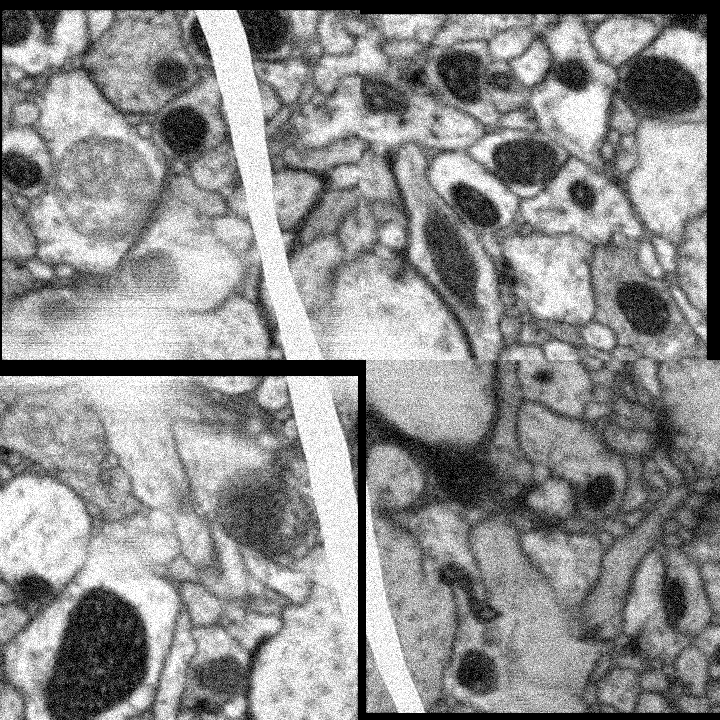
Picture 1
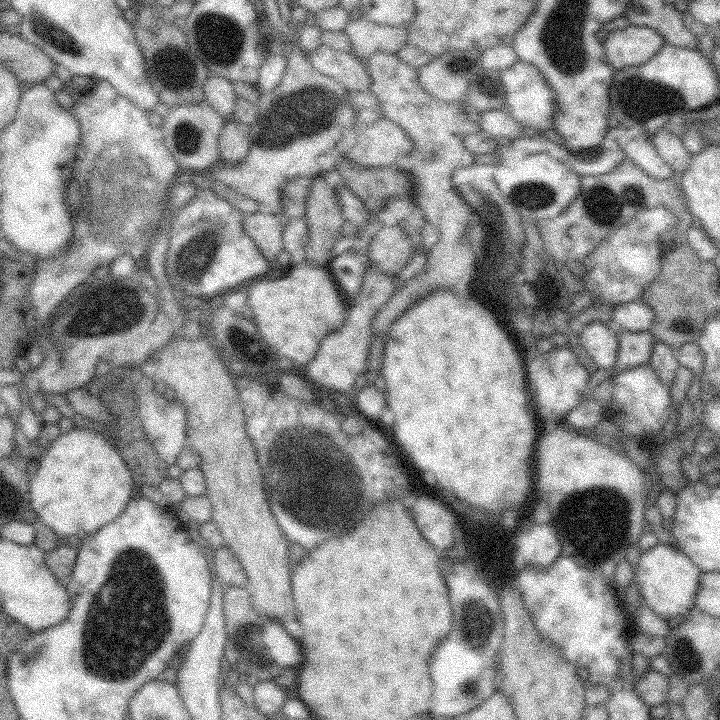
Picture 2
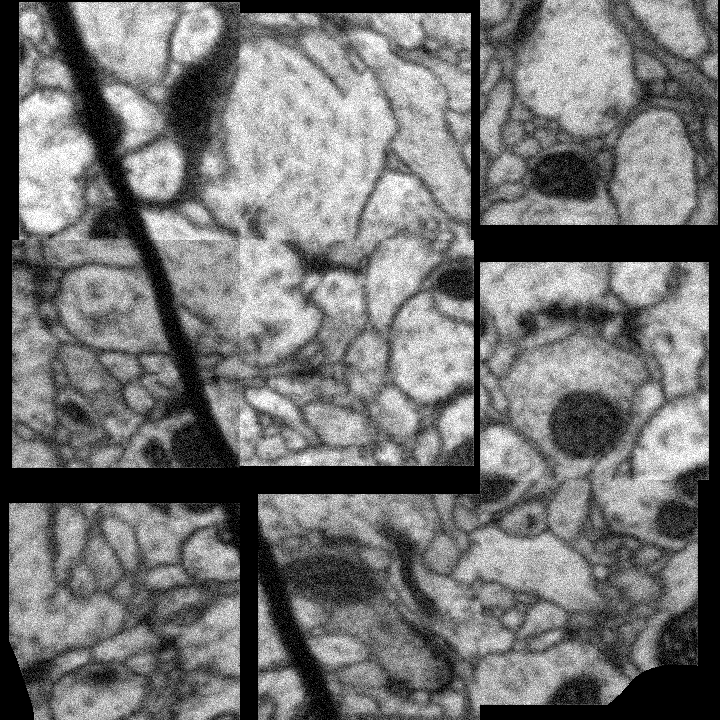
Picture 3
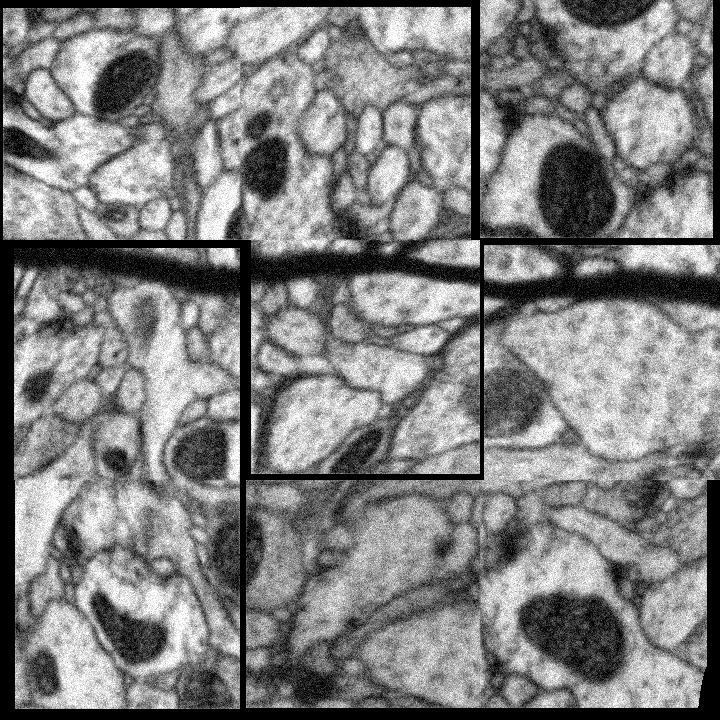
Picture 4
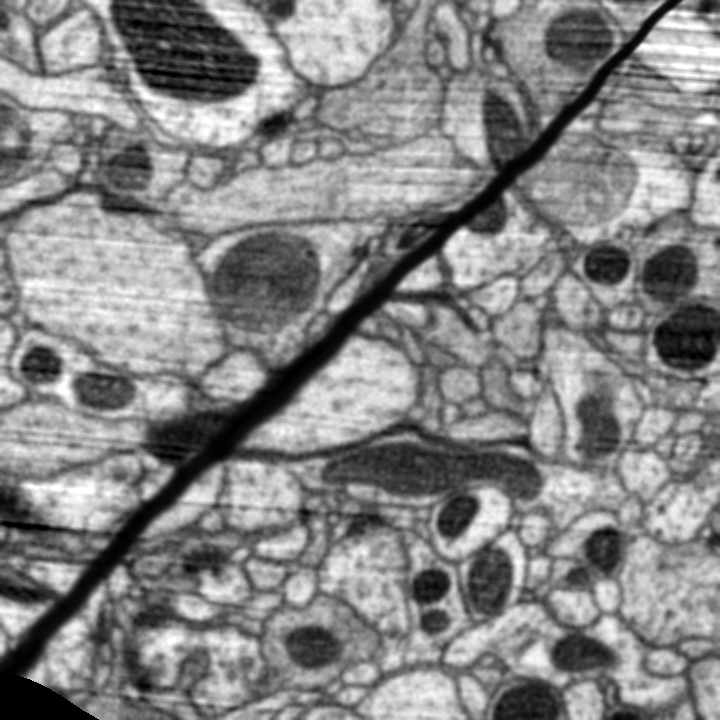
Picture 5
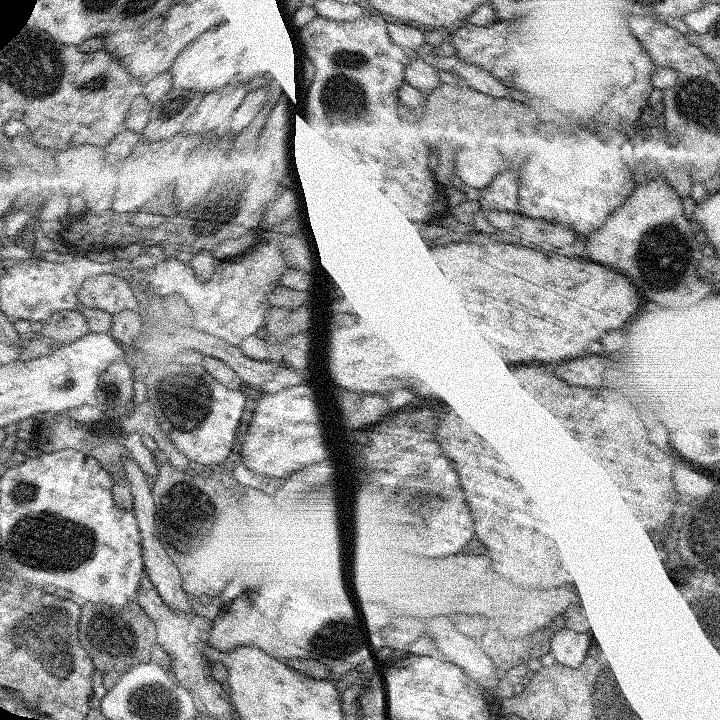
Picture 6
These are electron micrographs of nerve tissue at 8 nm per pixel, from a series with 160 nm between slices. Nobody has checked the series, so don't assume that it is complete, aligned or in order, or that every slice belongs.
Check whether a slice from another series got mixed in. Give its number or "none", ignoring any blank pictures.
none

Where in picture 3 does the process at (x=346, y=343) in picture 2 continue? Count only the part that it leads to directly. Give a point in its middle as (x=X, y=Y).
(x=409, y=247)

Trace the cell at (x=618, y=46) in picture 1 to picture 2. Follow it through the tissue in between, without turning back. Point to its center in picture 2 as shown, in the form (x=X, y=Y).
(x=633, y=45)

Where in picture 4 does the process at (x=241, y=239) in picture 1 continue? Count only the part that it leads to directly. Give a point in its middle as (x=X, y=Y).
(x=230, y=405)

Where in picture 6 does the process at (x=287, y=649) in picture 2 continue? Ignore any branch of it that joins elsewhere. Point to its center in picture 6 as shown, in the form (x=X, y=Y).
(x=505, y=654)

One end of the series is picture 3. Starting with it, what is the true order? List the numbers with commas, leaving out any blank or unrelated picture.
3, 6, 4, 2, 5, 1

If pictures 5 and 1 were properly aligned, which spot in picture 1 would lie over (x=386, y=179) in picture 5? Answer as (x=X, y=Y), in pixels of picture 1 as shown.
(x=139, y=421)

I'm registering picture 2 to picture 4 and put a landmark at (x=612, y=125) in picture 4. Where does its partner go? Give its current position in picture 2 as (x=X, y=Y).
(x=660, y=549)

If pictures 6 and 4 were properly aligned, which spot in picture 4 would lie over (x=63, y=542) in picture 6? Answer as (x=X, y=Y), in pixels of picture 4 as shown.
(x=147, y=635)

